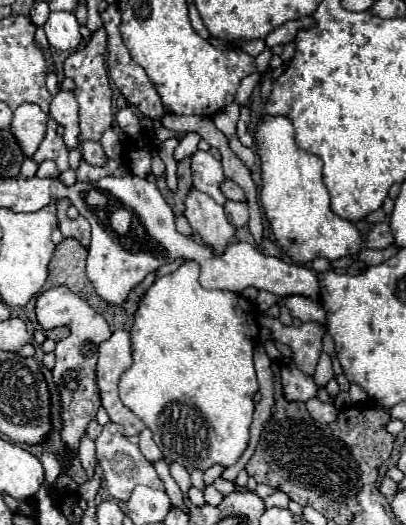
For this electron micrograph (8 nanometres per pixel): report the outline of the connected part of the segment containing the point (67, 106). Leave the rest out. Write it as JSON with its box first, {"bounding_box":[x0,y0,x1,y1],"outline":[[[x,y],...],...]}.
{"bounding_box":[50,90,80,150],"outline":[[[60,90],[52,104],[50,104],[50,116],[62,124],[66,128],[62,140],[64,144],[68,146],[68,150],[74,150],[80,146],[80,128],[78,128],[78,104],[76,104],[76,98],[72,92],[64,92]]]}

